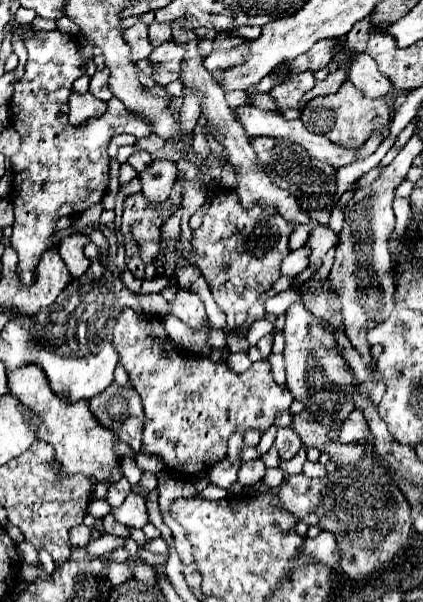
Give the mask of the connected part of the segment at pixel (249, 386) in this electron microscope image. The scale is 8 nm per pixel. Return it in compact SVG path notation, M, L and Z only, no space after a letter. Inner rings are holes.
M131 310L119 316L113 346L123 360L131 386L143 400L143 452L159 456L169 470L185 476L203 474L215 462L223 460L227 440L233 432L267 432L275 416L289 410L293 402L287 386L279 386L273 380L267 360L255 362L243 374L235 374L227 362L213 362L173 350L167 340L161 340L159 320L131 316ZM199 402L205 402L205 406L197 406Z

